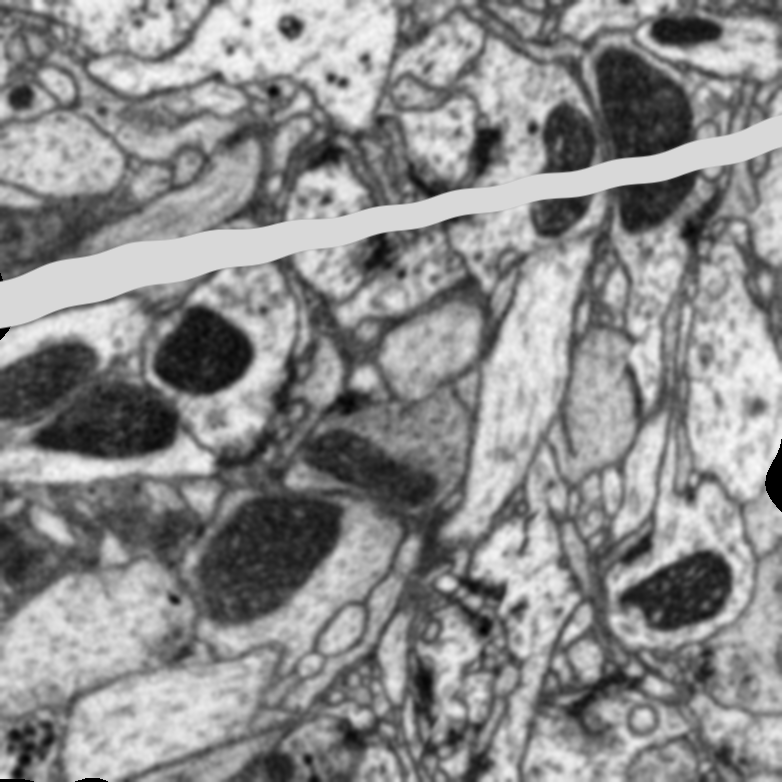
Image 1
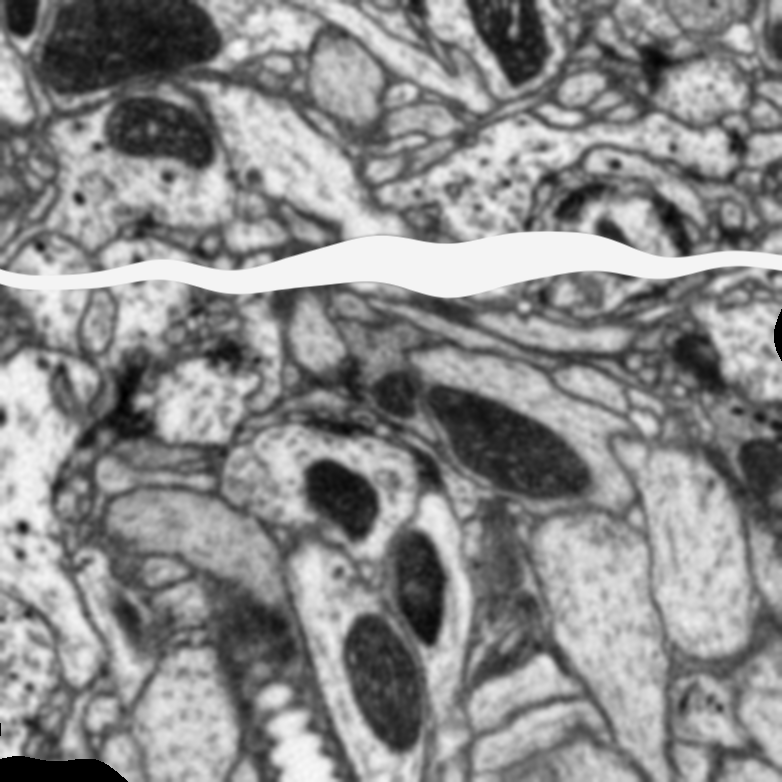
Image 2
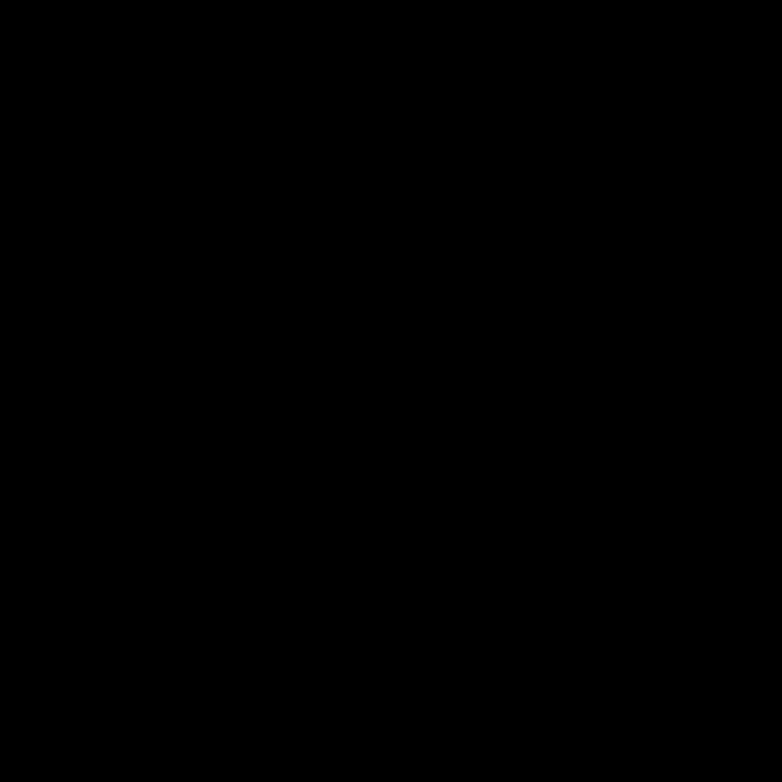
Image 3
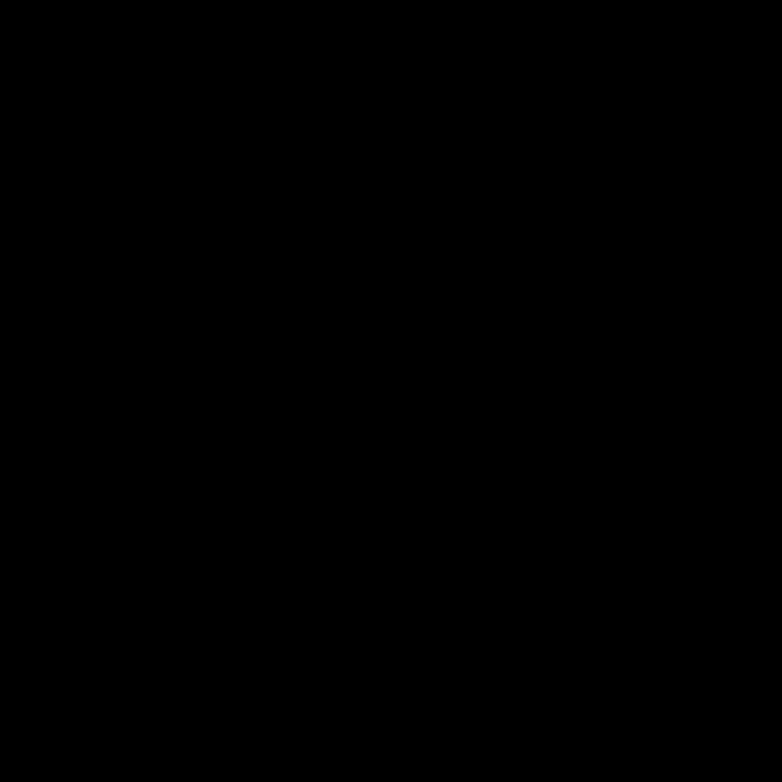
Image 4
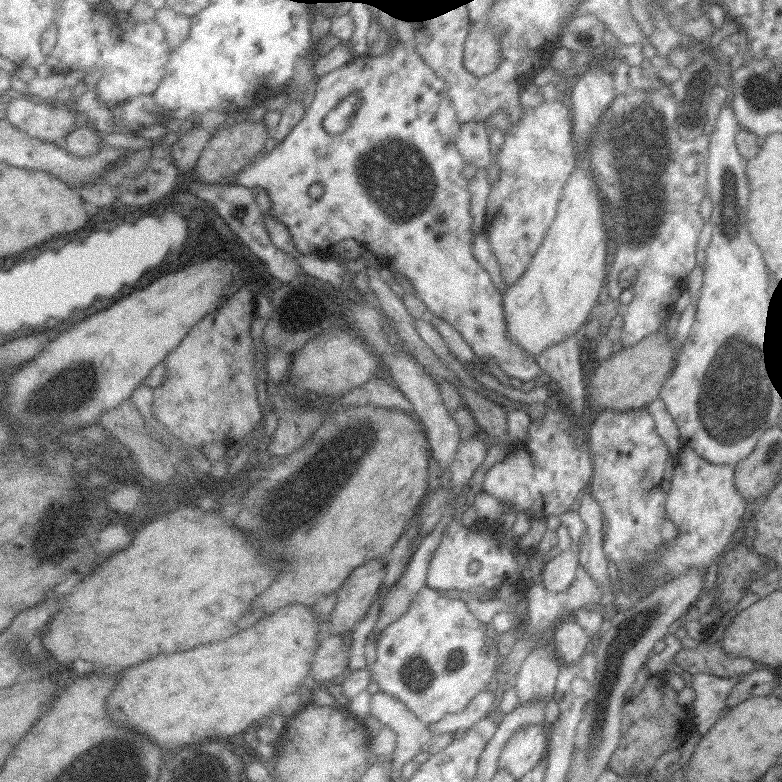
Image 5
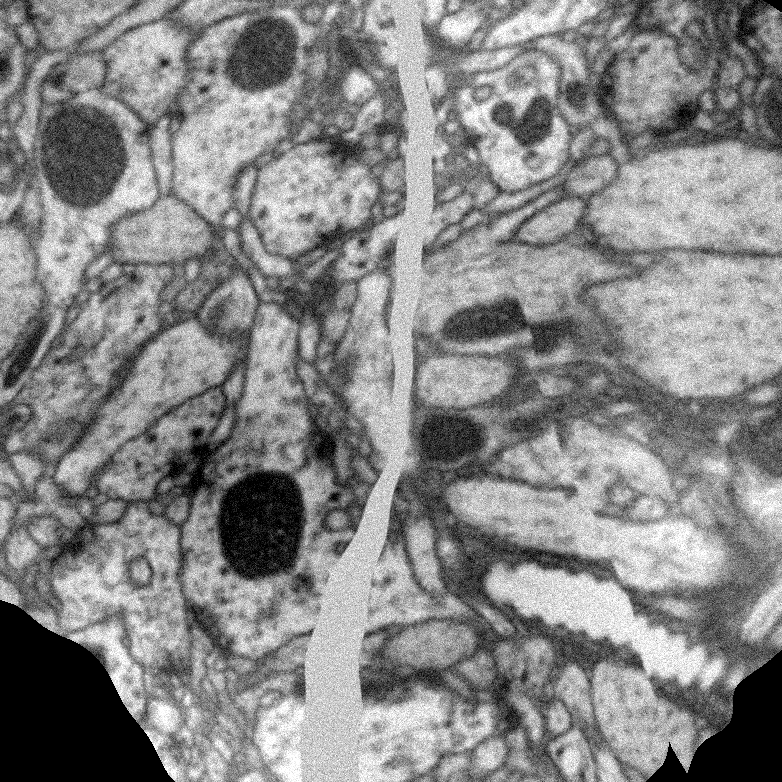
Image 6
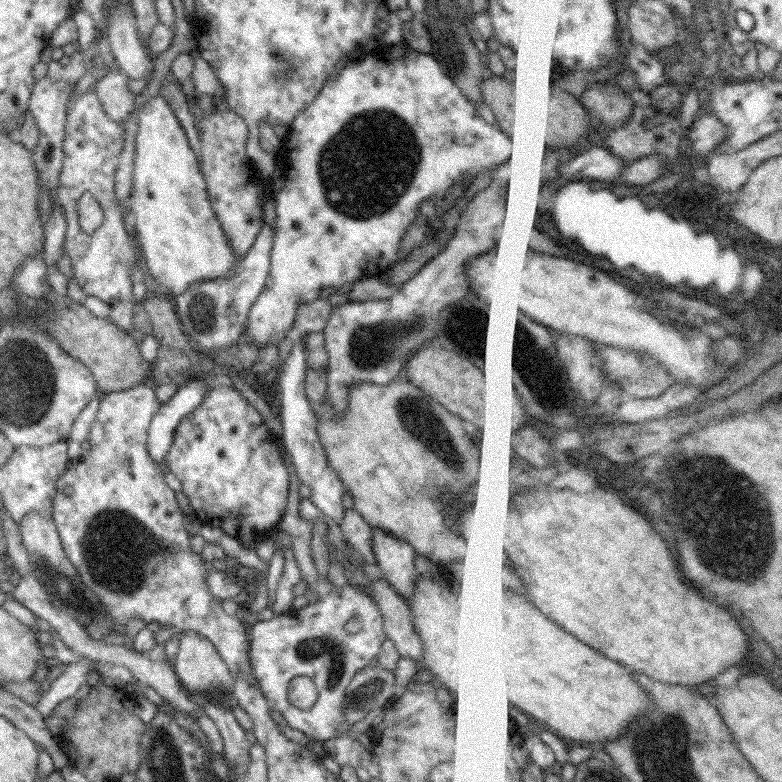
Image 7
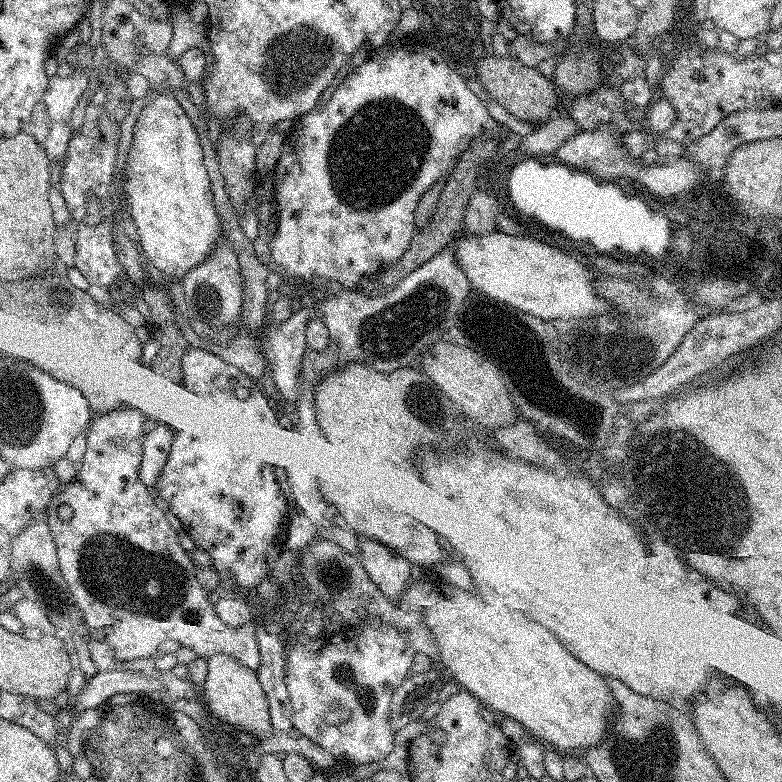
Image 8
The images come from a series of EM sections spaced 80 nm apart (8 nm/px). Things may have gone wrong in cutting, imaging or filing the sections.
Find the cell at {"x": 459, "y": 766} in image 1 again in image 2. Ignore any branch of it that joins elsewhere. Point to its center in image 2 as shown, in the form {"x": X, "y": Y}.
{"x": 678, "y": 196}

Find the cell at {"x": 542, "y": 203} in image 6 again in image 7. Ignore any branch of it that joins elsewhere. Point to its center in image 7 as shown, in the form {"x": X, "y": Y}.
{"x": 357, "y": 531}

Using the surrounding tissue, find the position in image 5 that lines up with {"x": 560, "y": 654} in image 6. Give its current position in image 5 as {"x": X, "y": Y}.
{"x": 116, "y": 200}

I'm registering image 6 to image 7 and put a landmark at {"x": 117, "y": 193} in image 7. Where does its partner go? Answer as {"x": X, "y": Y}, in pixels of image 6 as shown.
{"x": 89, "y": 380}

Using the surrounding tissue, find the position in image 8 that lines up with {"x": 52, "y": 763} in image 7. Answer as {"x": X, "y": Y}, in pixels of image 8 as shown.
{"x": 76, "y": 772}

